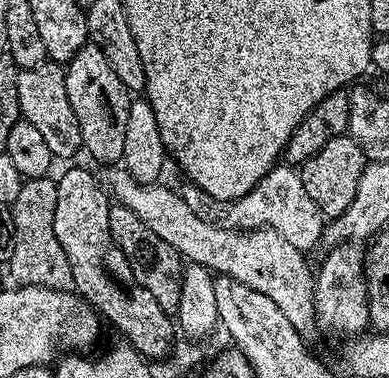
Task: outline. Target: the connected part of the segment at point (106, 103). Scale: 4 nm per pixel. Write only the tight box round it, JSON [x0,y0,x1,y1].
[65,41,132,164]

